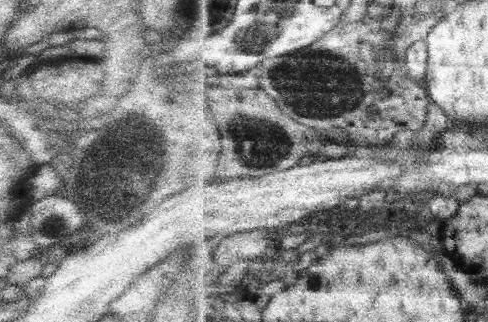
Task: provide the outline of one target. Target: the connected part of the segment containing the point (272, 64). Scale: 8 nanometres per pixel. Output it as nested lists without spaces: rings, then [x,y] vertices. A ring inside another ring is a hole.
[[[362,20],[344,21],[311,47],[264,61],[260,89],[268,91],[288,117],[303,125],[322,133],[343,129],[349,143],[359,148],[388,146],[400,131],[422,131],[433,102],[424,83],[411,79],[407,59],[396,55],[396,41],[397,27],[391,32]],[[387,48],[394,50],[395,70],[391,78],[382,80],[378,79],[382,69],[379,62]]]

